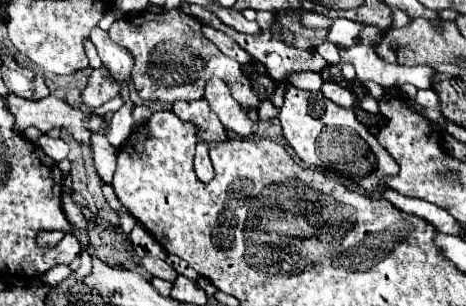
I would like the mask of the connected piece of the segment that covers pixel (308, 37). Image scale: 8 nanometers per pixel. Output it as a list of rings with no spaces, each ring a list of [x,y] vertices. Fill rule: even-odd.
[[[277,17],[277,23],[289,27],[295,33],[295,47],[297,49],[309,49],[309,47],[317,47],[319,43],[323,43],[327,29],[307,29],[299,23],[299,19],[291,19],[291,17]]]

